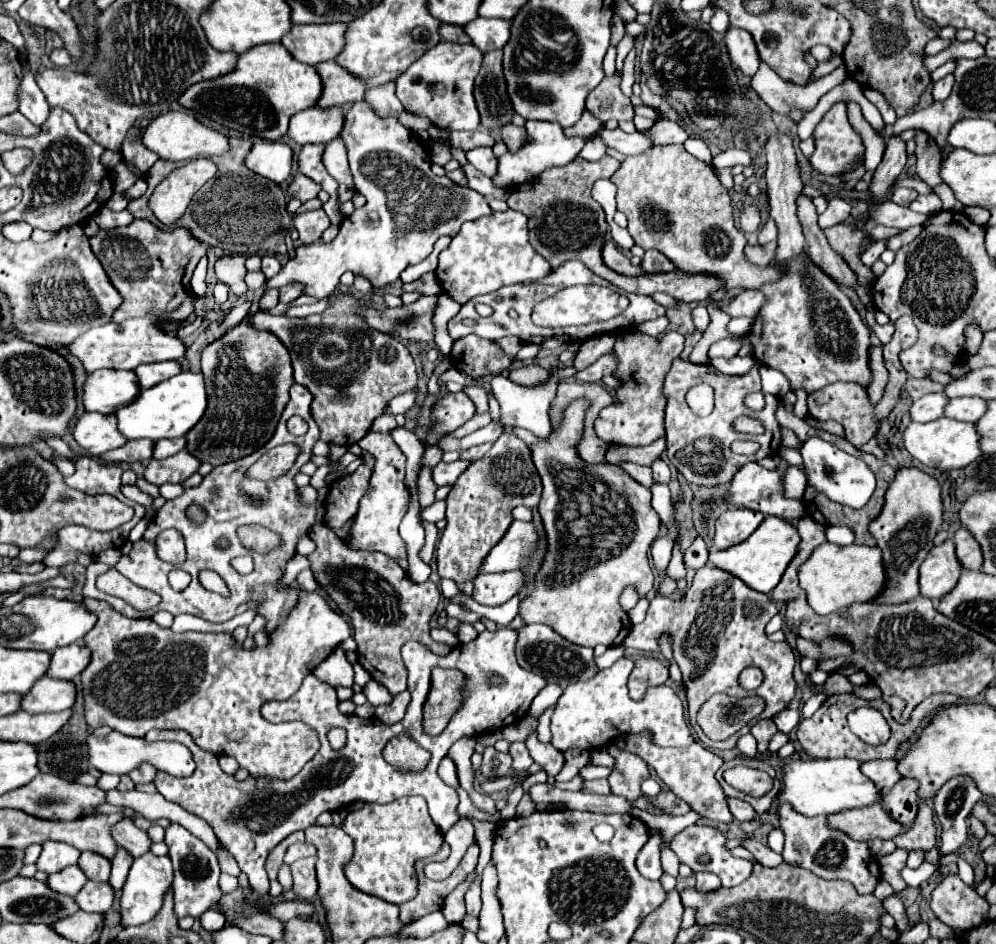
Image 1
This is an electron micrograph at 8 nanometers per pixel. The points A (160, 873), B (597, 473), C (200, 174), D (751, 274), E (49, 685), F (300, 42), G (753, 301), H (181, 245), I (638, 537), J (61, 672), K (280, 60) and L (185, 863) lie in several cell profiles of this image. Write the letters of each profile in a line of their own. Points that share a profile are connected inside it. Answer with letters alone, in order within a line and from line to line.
A
B I
C
D
E
F
G
H
J
K
L

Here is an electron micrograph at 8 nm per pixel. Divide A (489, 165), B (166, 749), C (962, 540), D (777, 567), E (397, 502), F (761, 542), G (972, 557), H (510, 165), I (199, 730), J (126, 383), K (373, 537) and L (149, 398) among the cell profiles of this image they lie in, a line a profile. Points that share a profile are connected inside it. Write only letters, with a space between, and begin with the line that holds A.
A
B
C G
D F
E K
H
I
J
L

